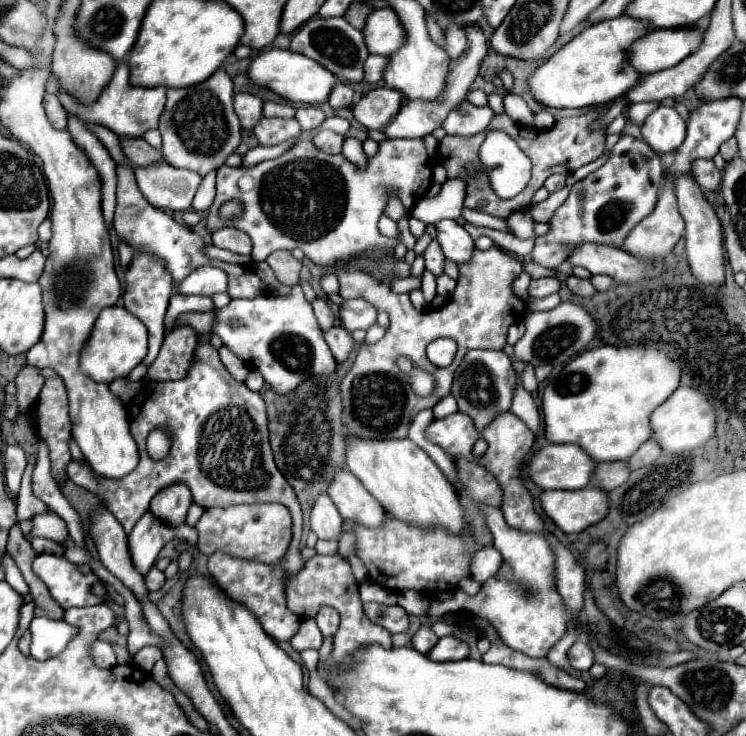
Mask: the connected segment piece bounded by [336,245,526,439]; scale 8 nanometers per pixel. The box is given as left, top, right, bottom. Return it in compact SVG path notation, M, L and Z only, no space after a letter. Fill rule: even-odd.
M492 245L488 251L474 251L474 257L470 263L460 265L460 277L456 291L450 295L444 307L430 309L424 313L418 313L408 295L398 295L390 291L388 285L378 283L370 279L370 275L350 269L350 265L342 265L336 269L336 277L340 283L338 295L342 299L350 299L356 295L362 297L376 297L376 307L386 311L390 317L390 327L386 335L374 343L364 345L358 349L356 361L348 375L342 379L340 391L342 391L342 415L344 415L344 427L346 437L358 437L358 439L404 439L408 437L408 427L412 423L412 415L416 415L422 409L432 409L434 403L438 403L444 395L450 393L452 375L458 363L464 359L468 349L502 349L506 343L506 331L512 323L520 321L526 313L526 303L518 299L512 291L512 279L518 277L522 271L522 261L518 261L514 255L502 251L500 247ZM440 337L456 339L458 353L454 361L448 367L434 367L426 357L426 347ZM398 355L406 355L412 363L418 363L424 371L430 371L434 377L434 395L426 395L426 399L418 399L414 391L410 391L406 375L402 375L398 367Z

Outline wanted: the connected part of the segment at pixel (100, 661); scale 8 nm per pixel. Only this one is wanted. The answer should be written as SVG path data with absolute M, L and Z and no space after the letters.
M94 641L90 645L90 657L94 659L94 665L102 667L102 669L110 669L116 665L114 649L110 643L104 643L104 641Z

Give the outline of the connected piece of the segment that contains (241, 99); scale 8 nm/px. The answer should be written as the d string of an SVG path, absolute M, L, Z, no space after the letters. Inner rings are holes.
M236 93L234 95L234 109L240 119L240 127L244 131L252 131L254 125L262 119L262 99L250 93Z

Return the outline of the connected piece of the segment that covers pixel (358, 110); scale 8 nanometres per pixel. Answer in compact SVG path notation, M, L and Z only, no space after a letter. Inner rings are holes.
M378 87L360 97L360 101L352 107L354 119L362 123L366 129L384 131L386 125L398 115L404 95L400 91L392 91L388 87Z

